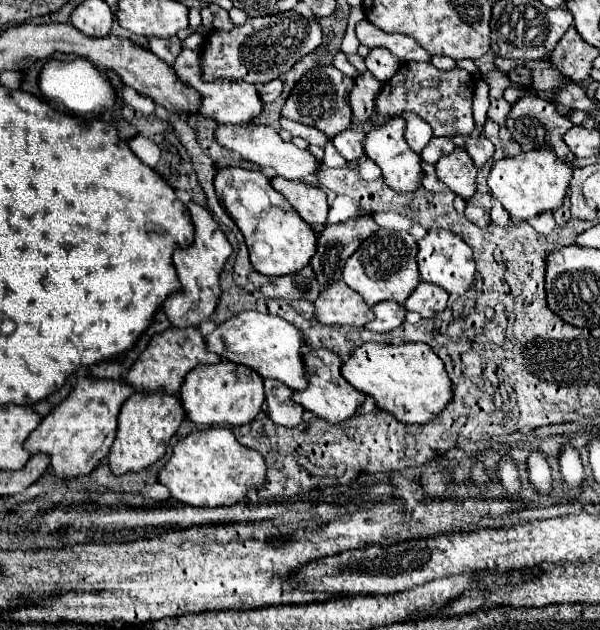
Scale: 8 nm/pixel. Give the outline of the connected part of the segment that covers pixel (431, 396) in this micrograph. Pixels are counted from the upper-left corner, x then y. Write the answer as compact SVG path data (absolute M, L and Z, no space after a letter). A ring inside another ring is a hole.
M362 343L342 363L340 373L352 387L370 395L380 411L394 415L402 423L428 423L452 399L452 383L442 359L426 343Z

